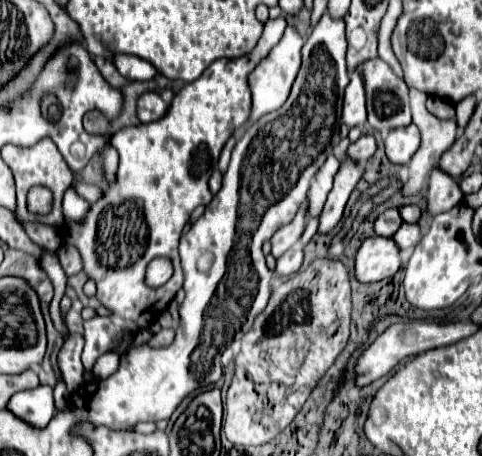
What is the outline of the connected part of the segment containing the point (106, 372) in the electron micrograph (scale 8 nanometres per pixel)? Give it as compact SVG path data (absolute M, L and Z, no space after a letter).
M108 352L104 356L100 356L92 368L92 374L96 378L108 378L110 374L114 374L114 370L118 370L118 354Z

